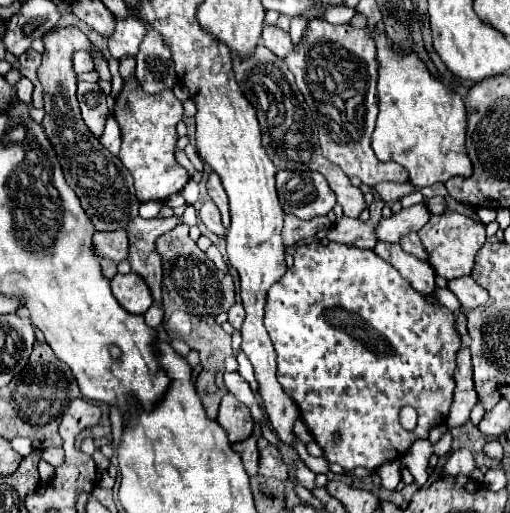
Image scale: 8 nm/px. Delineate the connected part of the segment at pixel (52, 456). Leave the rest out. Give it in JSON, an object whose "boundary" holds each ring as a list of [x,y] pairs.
{"boundary":[[[47,448],[45,452],[43,452],[43,460],[47,460],[51,466],[61,466],[63,464],[63,458],[65,458],[65,454],[63,454],[63,448]]]}

